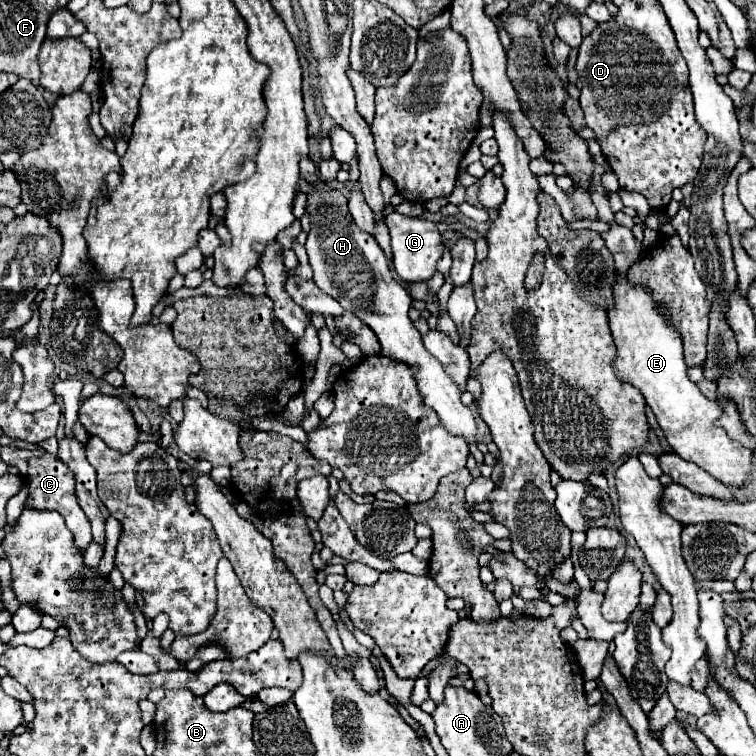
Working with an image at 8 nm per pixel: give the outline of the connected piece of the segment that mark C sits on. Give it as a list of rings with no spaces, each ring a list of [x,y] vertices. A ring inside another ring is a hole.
[[[44,453],[40,457],[30,457],[28,473],[26,473],[26,485],[28,485],[28,497],[26,497],[24,507],[26,509],[38,509],[38,511],[44,511],[44,509],[58,511],[64,517],[66,527],[72,531],[74,545],[78,547],[78,551],[86,551],[90,541],[92,541],[90,521],[86,521],[86,515],[82,513],[82,507],[78,505],[78,499],[74,493],[76,479],[74,479],[74,473],[68,469],[68,465],[50,453]]]

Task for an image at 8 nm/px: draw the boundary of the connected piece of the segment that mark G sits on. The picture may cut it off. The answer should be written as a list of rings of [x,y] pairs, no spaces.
[[[390,213],[386,217],[386,225],[390,229],[392,237],[392,253],[394,253],[394,267],[402,281],[428,281],[436,271],[436,261],[442,257],[444,245],[442,237],[436,229],[436,223],[420,219],[420,217],[408,217],[402,213]]]

